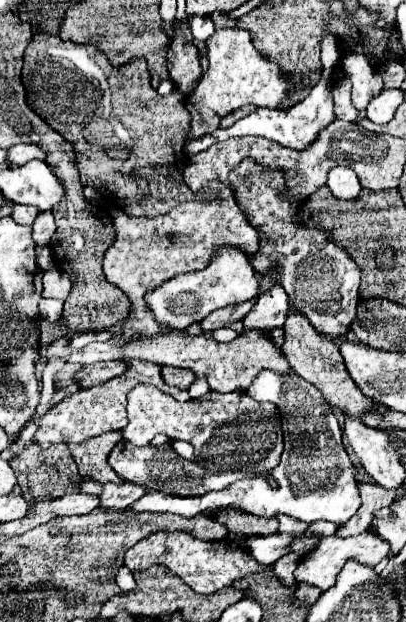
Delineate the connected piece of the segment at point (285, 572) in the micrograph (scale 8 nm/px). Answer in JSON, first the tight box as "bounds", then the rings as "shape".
{"bounds":[273,553,299,587],"shape":[[[287,553],[285,557],[281,557],[275,565],[273,565],[273,571],[275,571],[275,575],[281,579],[281,583],[283,585],[287,585],[287,587],[295,587],[297,585],[297,581],[295,581],[295,577],[293,577],[293,571],[295,571],[295,567],[299,565],[299,555],[297,553]]]}

